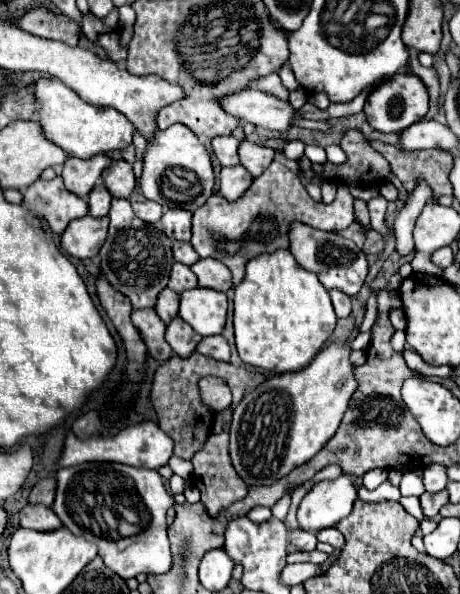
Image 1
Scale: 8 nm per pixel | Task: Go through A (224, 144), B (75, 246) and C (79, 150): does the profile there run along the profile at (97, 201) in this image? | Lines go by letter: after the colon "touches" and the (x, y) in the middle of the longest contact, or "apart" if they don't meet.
A: apart
B: touches (97, 216)
C: apart

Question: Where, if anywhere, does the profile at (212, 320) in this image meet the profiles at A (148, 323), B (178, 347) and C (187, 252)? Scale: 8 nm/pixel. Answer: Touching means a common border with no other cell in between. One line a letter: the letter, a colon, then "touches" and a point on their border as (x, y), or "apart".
A: apart
B: touches (190, 325)
C: apart

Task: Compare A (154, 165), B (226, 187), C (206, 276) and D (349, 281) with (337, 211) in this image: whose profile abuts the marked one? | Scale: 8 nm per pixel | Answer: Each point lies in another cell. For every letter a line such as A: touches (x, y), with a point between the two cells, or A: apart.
A: touches (206, 200)
B: touches (239, 197)
C: touches (224, 265)
D: touches (308, 225)

